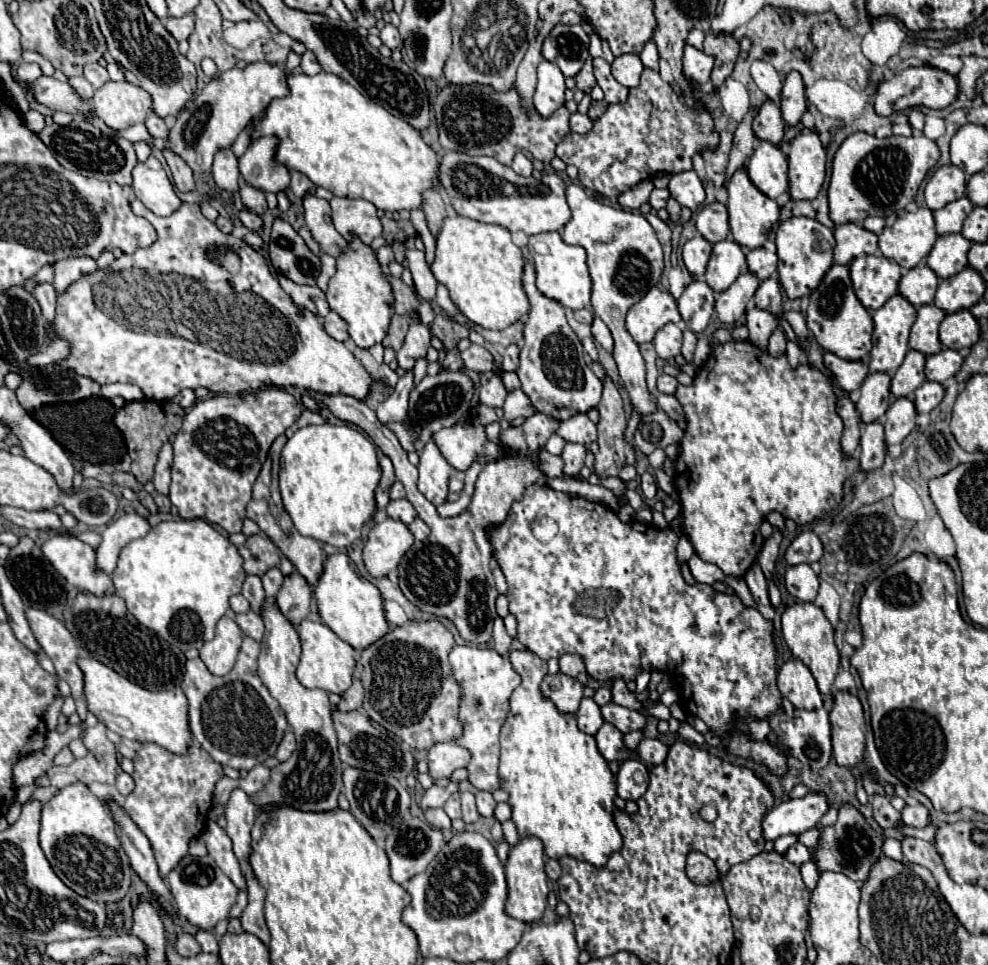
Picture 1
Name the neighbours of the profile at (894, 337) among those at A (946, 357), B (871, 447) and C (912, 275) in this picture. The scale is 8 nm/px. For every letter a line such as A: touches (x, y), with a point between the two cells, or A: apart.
A: apart
B: apart
C: touches (907, 299)

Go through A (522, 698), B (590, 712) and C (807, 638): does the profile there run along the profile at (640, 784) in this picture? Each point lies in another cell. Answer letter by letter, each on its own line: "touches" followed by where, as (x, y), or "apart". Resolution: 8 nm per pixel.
A: touches (615, 785)
B: apart
C: apart

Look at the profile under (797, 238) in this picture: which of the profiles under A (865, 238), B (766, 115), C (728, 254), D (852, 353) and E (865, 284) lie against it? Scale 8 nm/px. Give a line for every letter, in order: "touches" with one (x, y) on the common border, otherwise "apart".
A: touches (834, 246)
B: apart
C: apart
D: touches (820, 279)
E: apart

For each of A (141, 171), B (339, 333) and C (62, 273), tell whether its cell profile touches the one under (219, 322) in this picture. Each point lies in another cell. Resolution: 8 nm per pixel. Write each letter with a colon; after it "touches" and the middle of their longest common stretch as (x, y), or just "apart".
A: touches (152, 211)
B: touches (329, 334)
C: touches (76, 279)

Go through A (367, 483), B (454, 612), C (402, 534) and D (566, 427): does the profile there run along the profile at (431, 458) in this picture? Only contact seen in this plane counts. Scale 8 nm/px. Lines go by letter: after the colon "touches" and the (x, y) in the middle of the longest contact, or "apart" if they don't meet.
A: apart
B: touches (421, 492)
C: apart
D: apart

